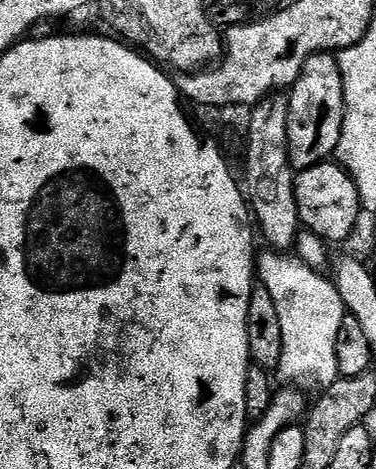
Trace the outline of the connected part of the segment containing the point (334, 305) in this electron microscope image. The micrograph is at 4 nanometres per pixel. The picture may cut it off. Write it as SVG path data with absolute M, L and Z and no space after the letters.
M266 251L263 257L261 254L257 258L257 280L261 288L272 295L276 312L280 315L280 332L284 334L282 363L276 370L277 376L286 380L283 382L325 387L339 378L336 339L347 311L342 306L340 291L336 291L333 280L322 276L326 275L305 265L296 255L282 251Z

